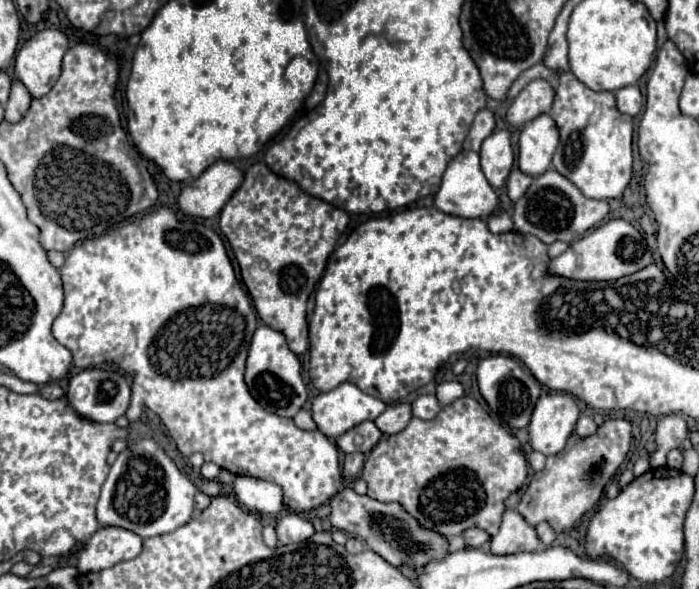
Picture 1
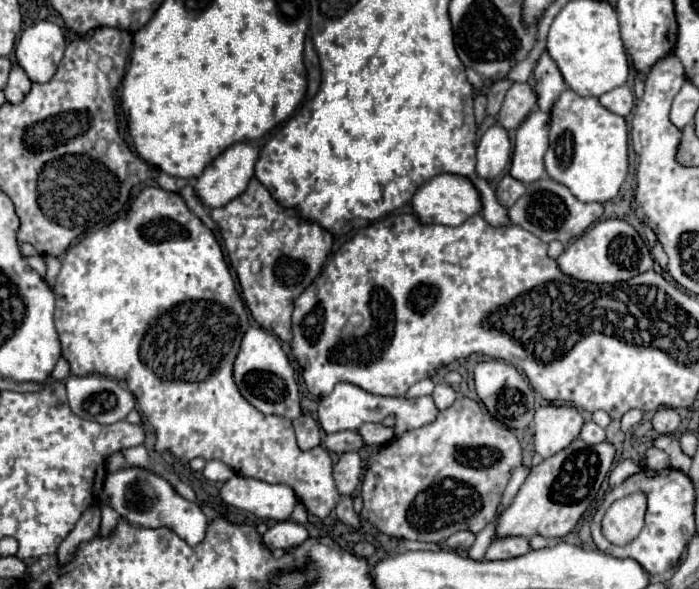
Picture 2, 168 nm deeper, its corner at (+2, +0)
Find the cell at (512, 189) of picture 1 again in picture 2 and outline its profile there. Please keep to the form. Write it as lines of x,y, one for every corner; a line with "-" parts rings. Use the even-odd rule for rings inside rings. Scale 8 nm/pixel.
505,174
503,180
501,180
499,186
497,186
497,200
499,200
505,208
511,208
523,192
525,192
525,184
519,182
519,180
515,180
513,176

